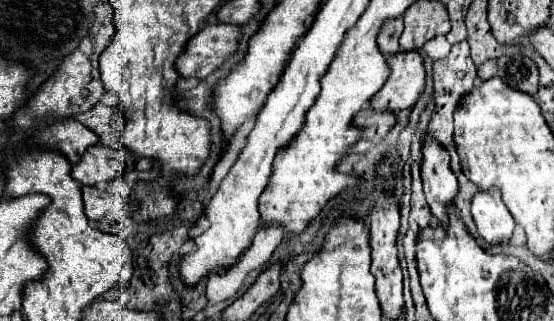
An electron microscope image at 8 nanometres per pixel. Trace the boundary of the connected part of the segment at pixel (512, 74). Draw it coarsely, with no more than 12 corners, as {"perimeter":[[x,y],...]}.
{"perimeter":[[526,55],[484,61],[482,79],[508,79],[514,89],[534,95],[538,67]]}

